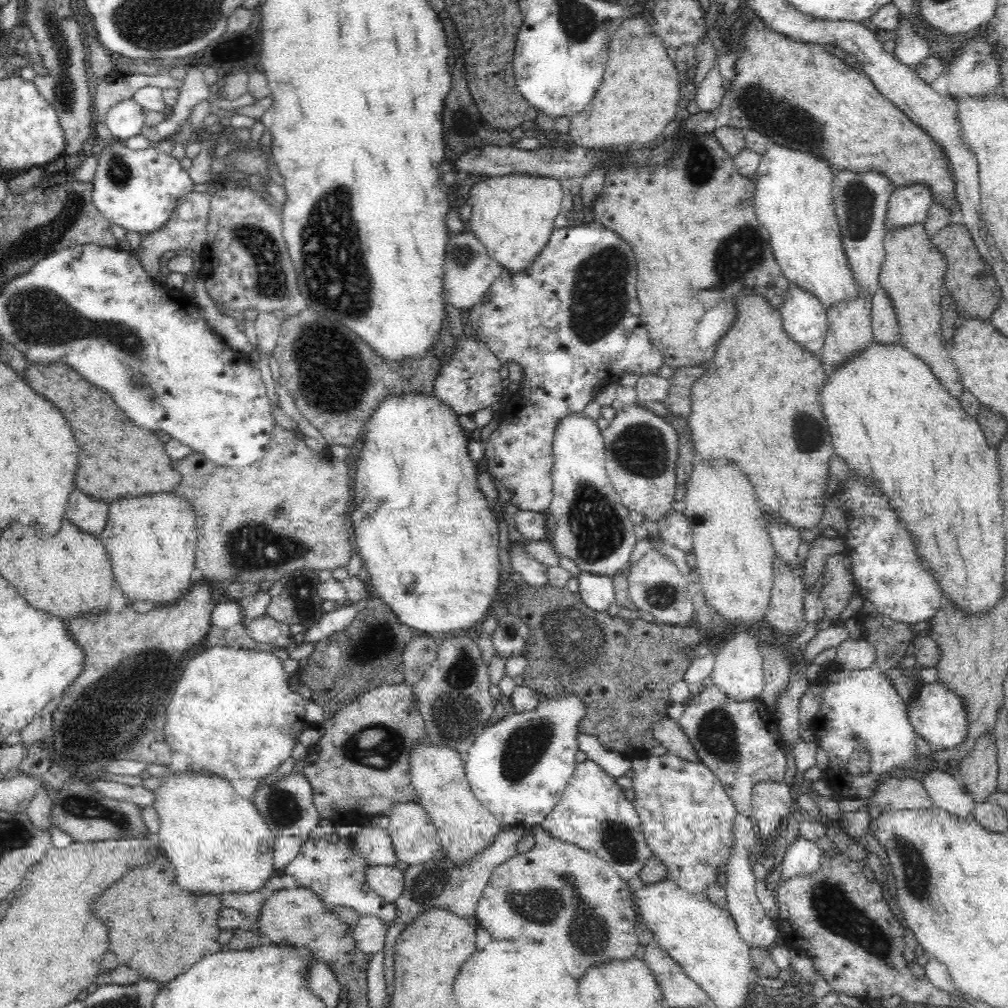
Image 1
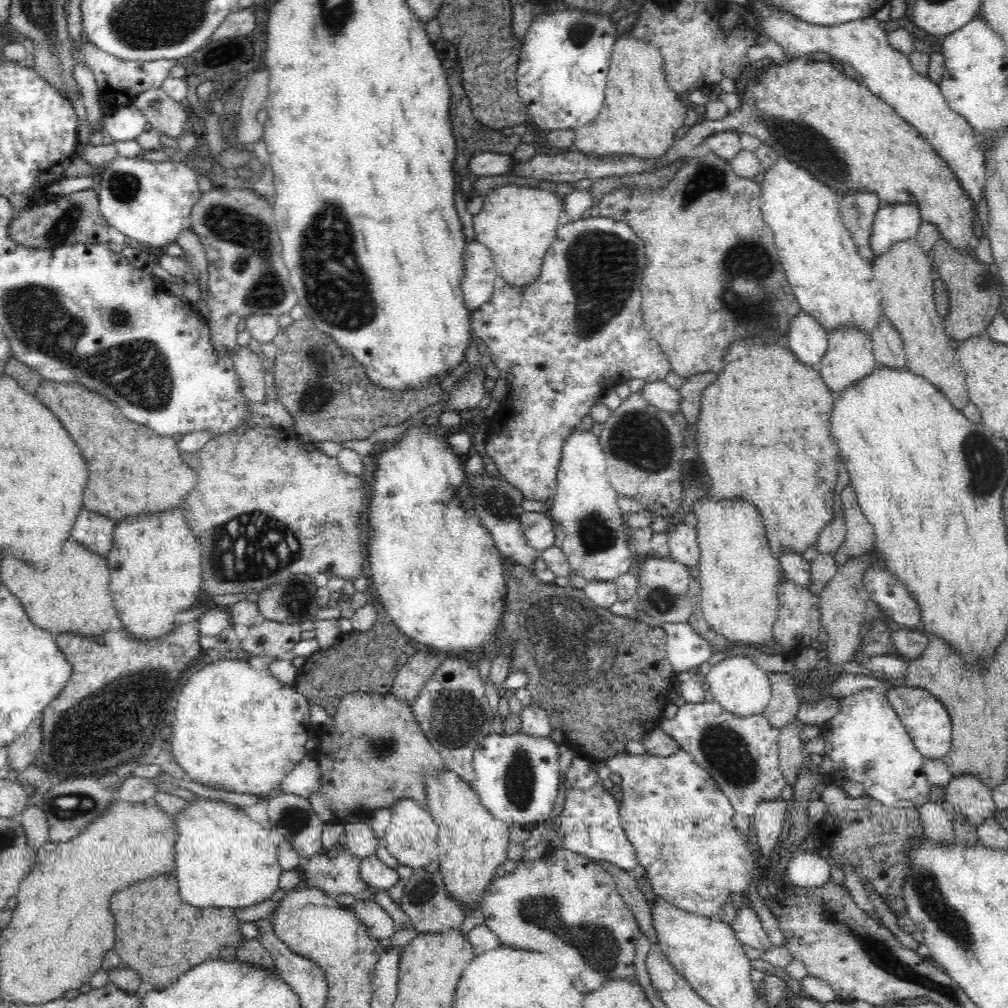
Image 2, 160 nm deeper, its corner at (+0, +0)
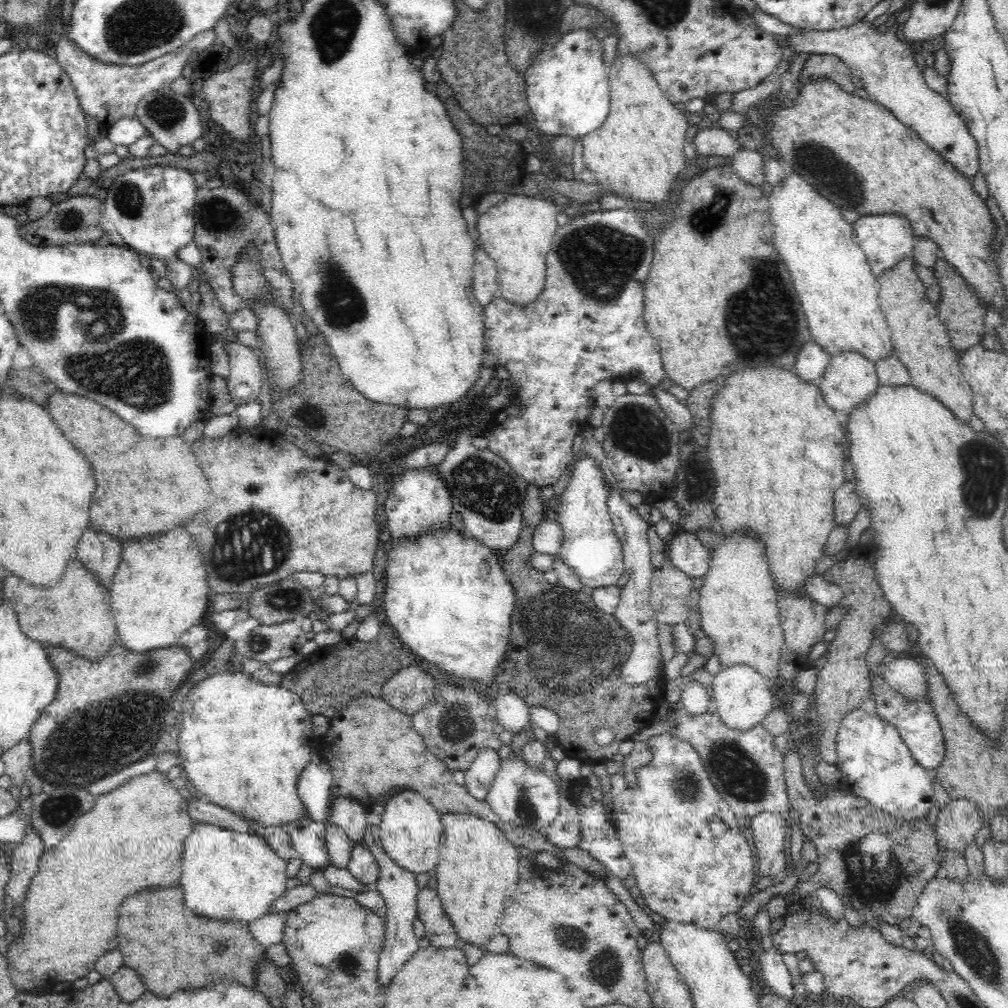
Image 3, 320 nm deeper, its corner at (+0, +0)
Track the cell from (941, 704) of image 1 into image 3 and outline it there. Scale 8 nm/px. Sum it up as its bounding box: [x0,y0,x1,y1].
[871,674,945,772]

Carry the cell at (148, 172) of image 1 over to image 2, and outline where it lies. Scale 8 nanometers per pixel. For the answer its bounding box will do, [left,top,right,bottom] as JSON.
[98,155,201,249]

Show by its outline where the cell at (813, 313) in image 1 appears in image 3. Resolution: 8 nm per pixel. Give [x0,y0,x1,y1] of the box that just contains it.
[792,340,831,384]

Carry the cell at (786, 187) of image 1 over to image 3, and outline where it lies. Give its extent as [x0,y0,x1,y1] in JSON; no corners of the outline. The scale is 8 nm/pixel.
[768,172,895,366]

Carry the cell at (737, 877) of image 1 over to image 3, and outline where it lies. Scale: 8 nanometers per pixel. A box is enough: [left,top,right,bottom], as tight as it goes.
[757,948,794,1000]

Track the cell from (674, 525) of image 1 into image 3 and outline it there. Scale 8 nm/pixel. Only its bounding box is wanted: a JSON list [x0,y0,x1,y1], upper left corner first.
[668,532,711,580]

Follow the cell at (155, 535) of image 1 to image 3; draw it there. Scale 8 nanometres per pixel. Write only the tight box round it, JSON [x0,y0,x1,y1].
[78,528,212,654]

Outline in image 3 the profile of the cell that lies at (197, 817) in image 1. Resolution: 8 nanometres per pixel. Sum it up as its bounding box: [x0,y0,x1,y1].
[181,823,291,924]

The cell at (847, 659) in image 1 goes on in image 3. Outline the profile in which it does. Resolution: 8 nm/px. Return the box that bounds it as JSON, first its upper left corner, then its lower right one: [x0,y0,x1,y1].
[881,658,927,701]

